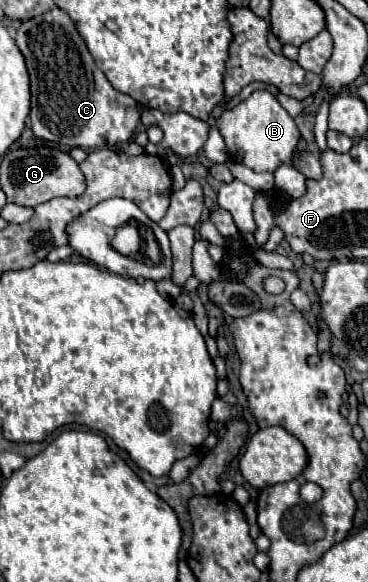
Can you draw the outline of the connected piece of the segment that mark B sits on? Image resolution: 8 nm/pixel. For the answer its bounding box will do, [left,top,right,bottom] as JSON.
[217,90,301,174]

